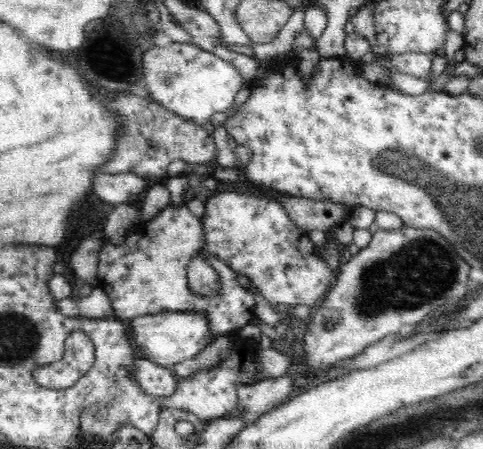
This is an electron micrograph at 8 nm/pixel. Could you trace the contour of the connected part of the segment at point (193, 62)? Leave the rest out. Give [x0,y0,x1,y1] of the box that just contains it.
[144,42,244,126]

